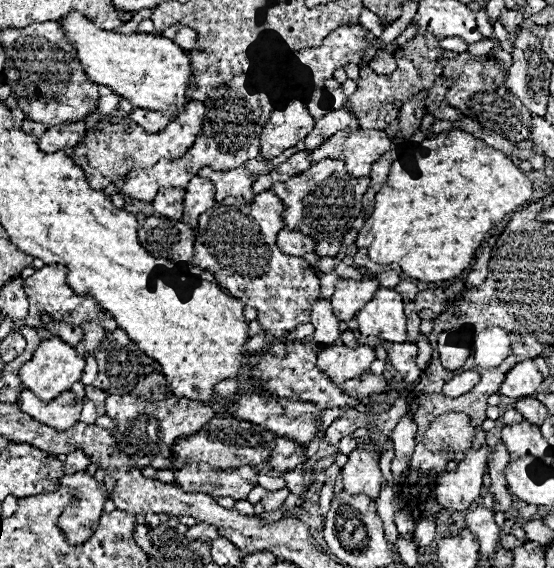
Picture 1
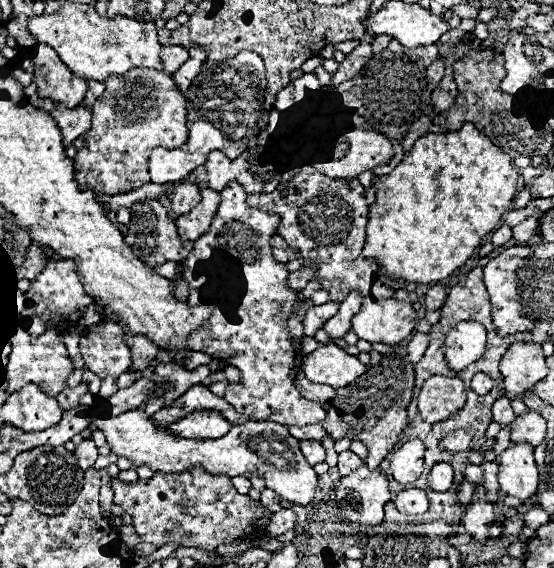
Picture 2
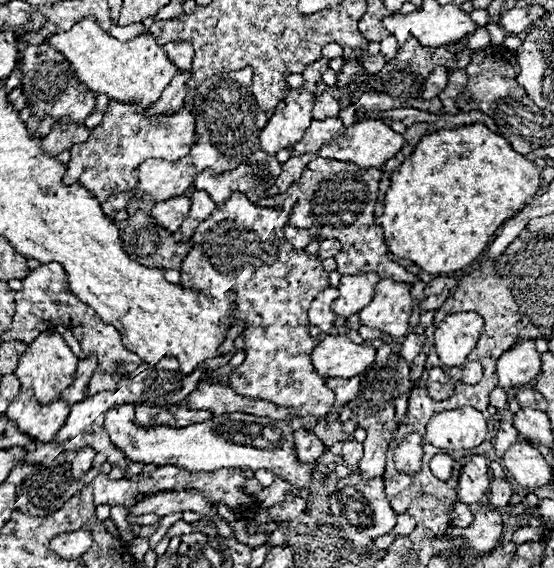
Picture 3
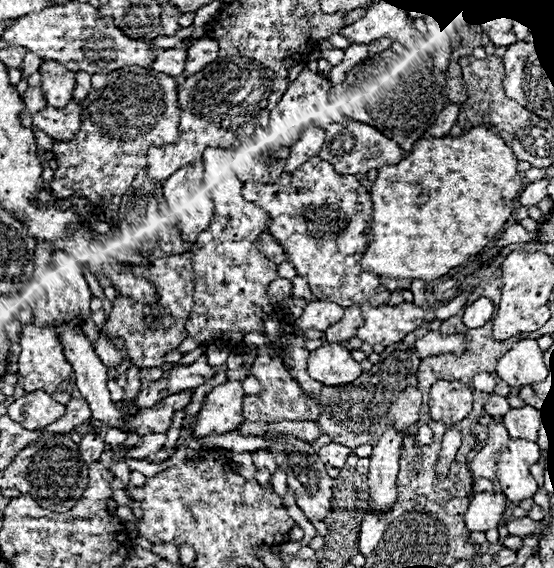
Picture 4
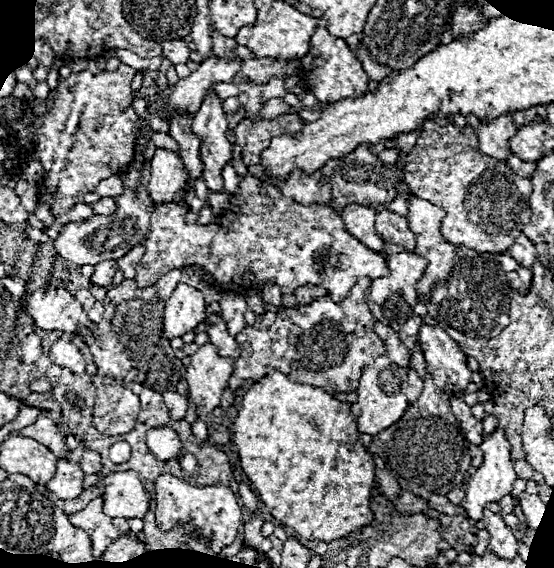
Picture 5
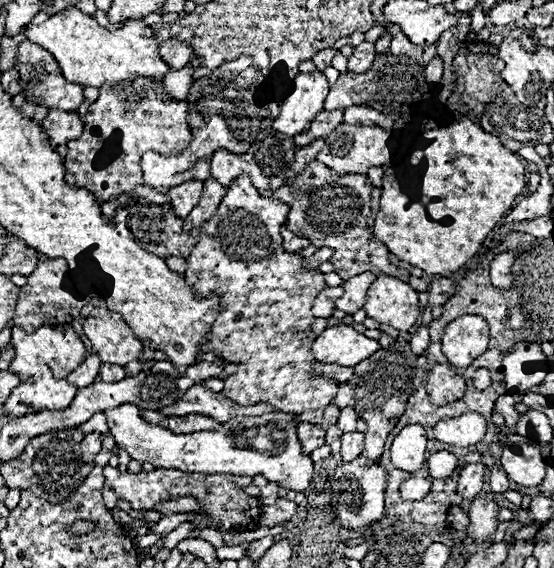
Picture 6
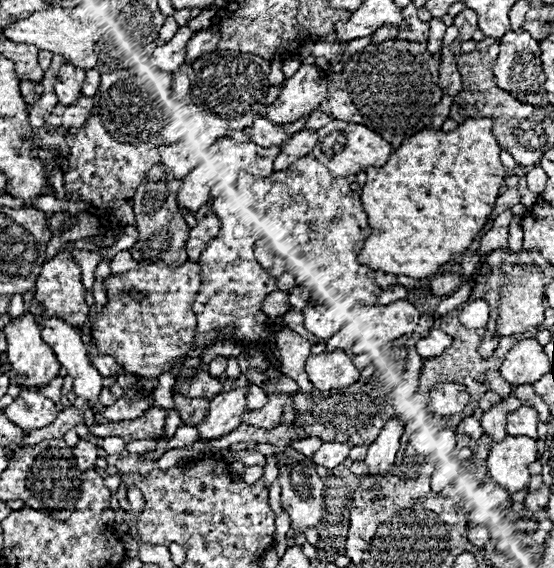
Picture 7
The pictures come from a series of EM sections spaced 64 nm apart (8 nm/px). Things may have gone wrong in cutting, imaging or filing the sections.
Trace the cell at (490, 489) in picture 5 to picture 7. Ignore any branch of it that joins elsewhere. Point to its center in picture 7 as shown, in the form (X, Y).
(378, 9)

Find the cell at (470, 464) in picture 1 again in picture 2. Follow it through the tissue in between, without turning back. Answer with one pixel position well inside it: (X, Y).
(466, 493)

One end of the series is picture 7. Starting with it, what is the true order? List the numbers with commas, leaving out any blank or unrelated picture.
7, 4, 5, 2, 6, 3, 1

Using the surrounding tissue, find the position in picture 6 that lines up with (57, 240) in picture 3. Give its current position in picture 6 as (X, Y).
(59, 236)

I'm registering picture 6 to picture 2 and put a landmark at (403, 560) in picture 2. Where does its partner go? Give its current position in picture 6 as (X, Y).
(404, 548)

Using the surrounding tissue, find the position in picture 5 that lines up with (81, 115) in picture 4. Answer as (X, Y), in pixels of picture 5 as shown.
(497, 157)

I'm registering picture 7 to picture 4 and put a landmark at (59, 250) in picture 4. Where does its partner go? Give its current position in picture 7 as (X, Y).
(68, 248)

